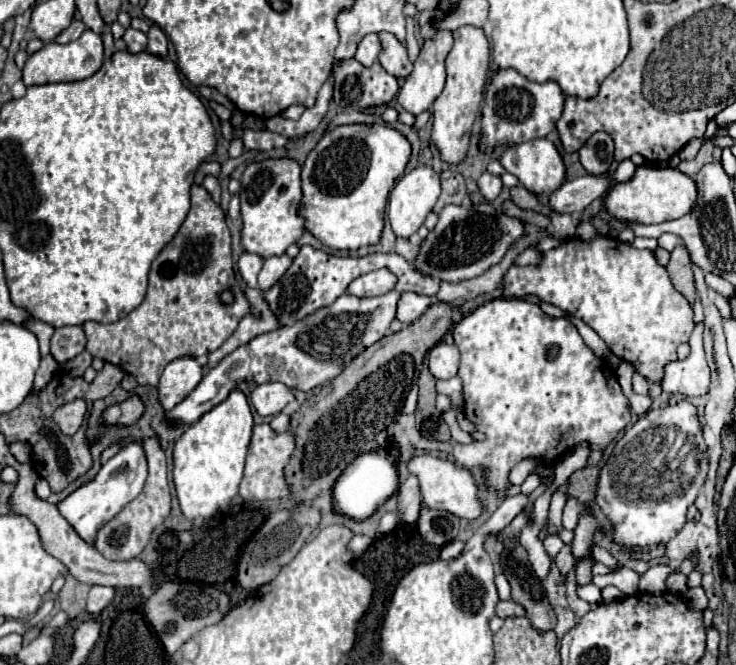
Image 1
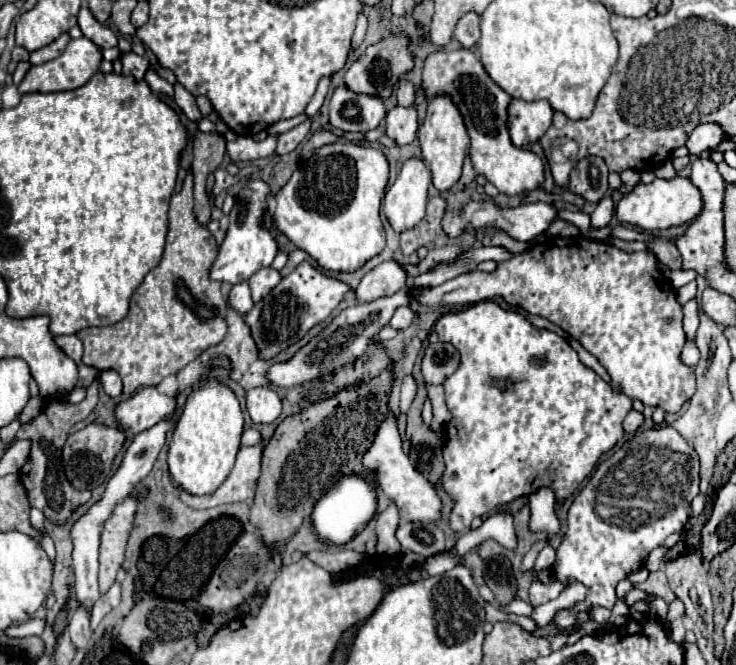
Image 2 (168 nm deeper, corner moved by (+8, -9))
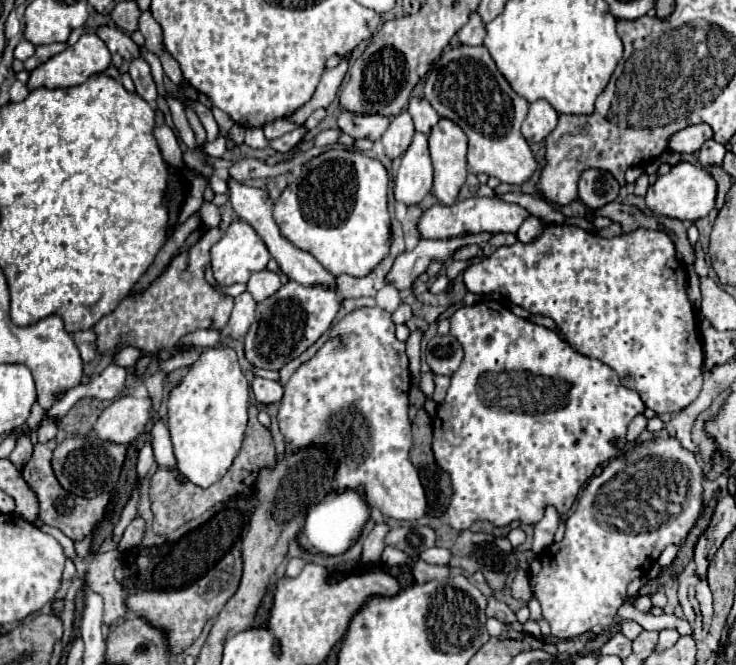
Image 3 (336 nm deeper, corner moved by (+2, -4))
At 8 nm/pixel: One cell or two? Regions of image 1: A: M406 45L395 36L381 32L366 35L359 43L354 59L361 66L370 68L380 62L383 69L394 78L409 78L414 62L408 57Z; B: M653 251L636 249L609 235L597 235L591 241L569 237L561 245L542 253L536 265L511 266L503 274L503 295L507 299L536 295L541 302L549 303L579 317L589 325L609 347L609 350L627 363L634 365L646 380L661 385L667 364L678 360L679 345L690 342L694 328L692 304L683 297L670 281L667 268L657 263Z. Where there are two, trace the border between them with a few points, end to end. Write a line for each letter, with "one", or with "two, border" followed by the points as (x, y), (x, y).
A: two, border (378, 34), (381, 44), (377, 58), (378, 61)
B: one

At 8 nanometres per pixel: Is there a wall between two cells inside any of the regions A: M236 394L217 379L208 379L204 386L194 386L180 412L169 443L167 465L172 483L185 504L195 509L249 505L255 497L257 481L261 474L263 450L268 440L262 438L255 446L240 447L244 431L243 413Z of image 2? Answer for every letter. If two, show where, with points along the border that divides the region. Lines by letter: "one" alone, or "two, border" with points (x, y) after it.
A: two, border (239, 446), (230, 472), (212, 494), (193, 495), (182, 488), (178, 489)

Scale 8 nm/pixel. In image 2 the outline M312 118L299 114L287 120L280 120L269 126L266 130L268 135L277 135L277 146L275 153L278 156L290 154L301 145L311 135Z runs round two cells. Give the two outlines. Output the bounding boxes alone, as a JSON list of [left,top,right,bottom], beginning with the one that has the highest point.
[[266,113,308,136],[275,117,312,156]]

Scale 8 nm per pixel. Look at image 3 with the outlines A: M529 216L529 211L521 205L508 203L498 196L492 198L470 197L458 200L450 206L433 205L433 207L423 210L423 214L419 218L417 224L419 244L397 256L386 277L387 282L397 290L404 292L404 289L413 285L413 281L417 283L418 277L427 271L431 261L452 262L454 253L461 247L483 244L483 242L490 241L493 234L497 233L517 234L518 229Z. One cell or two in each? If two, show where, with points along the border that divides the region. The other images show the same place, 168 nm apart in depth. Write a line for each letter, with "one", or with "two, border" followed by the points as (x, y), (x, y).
A: two, border (492, 234), (479, 231), (473, 233), (465, 232), (448, 238), (419, 239)

